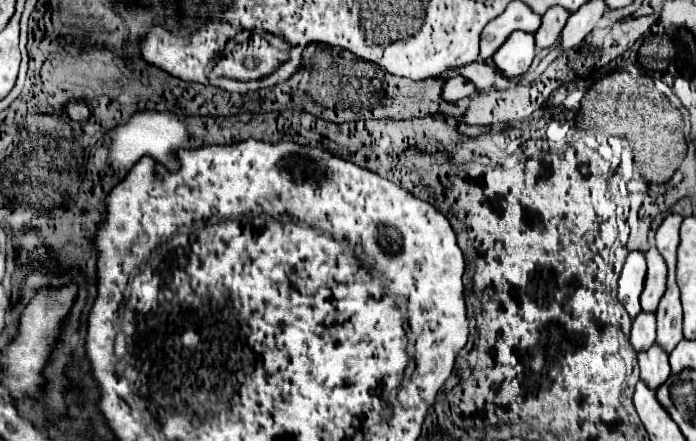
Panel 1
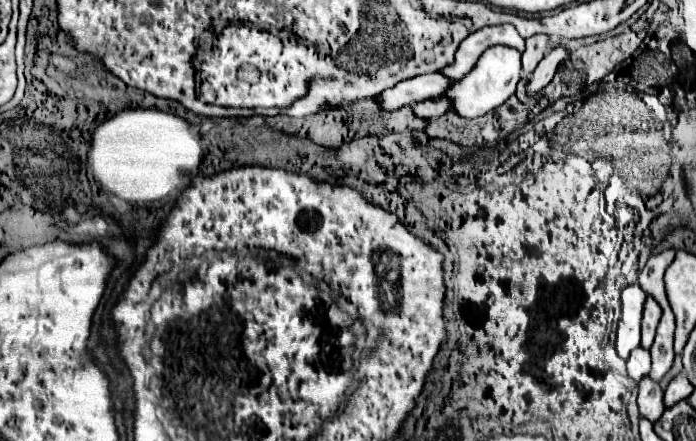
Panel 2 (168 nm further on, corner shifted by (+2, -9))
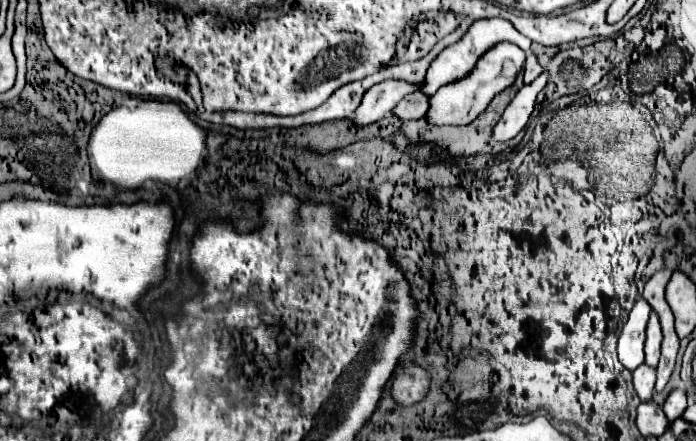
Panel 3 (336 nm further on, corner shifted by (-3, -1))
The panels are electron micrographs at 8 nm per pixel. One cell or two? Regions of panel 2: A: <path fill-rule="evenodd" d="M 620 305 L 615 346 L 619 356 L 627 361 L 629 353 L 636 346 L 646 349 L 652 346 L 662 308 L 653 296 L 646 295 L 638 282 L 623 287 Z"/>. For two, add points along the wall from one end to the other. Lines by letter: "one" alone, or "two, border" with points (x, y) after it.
A: two, border (646, 295), (641, 312), (640, 344)

